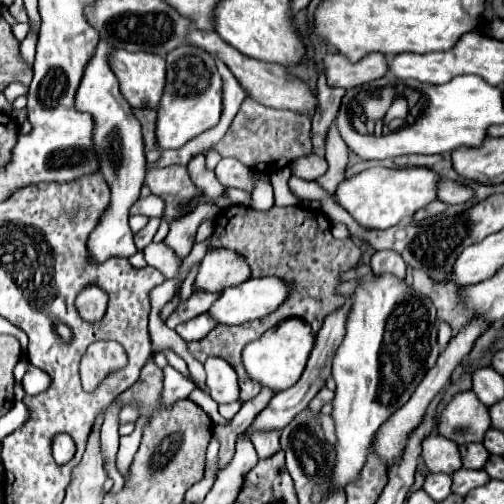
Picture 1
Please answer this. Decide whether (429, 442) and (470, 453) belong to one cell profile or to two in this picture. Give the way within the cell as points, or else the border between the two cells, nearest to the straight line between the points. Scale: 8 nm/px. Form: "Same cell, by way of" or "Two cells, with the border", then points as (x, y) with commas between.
Two cells, with the border (458, 445), (459, 454), (461, 455), (462, 460), (462, 467)

